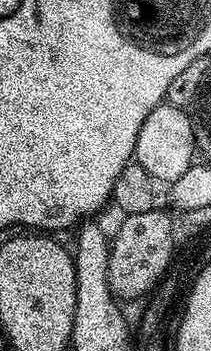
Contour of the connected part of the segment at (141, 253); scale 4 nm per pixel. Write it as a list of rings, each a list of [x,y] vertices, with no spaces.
[[[164,209],[128,214],[108,250],[108,286],[112,288],[113,297],[121,302],[132,301],[135,297],[144,299],[156,289],[171,261],[173,228],[173,214],[171,217]]]

